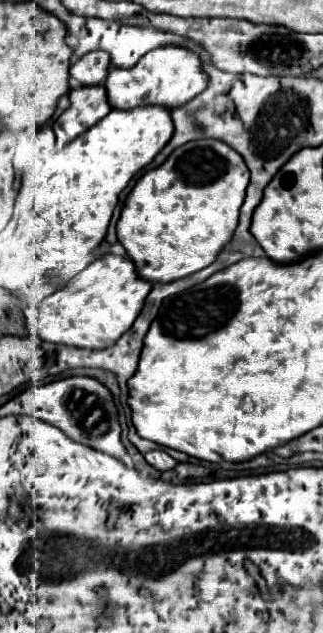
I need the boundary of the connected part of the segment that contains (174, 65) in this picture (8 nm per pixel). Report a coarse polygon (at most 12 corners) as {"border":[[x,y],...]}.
{"border":[[153,49],[111,67],[111,107],[181,107],[209,83],[201,57]]}

